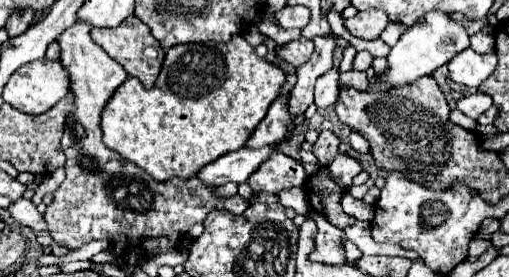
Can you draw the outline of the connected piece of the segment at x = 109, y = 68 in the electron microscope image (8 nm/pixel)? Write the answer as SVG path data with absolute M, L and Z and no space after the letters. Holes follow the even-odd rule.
M74 23L60 37L62 55L60 61L70 73L72 91L76 95L76 111L68 117L62 149L66 153L66 179L54 191L54 201L48 205L44 217L52 237L58 243L66 243L70 249L80 249L82 245L108 239L108 253L114 255L144 255L156 257L168 251L178 251L180 237L184 237L196 223L204 223L210 211L230 211L240 215L246 211L246 199L218 197L212 185L202 183L198 177L188 181L154 181L144 169L130 161L124 161L118 153L108 149L102 141L102 111L106 109L114 89L126 81L126 71L104 53L90 37L90 27L86 23ZM124 237L138 237L128 243Z

